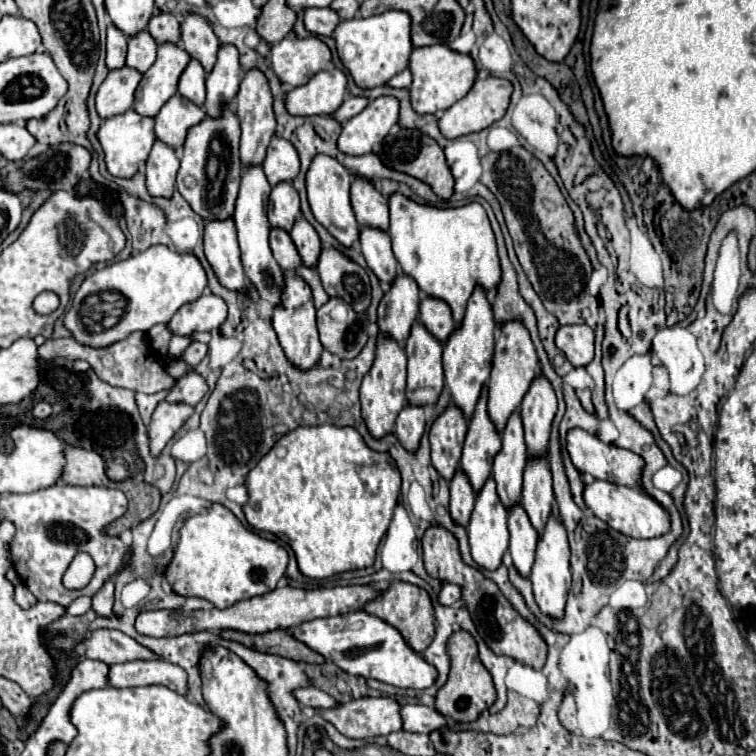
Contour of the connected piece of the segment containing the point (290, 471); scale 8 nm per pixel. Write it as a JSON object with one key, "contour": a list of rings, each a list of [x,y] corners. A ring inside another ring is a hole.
{"contour":[[[323,424],[301,426],[279,438],[267,456],[263,456],[247,474],[245,486],[249,492],[249,500],[243,506],[247,522],[255,530],[287,536],[287,544],[293,548],[303,576],[329,578],[347,570],[373,566],[377,546],[387,532],[387,524],[391,522],[401,496],[401,474],[391,456],[367,448],[355,428],[335,428],[333,424]]]}

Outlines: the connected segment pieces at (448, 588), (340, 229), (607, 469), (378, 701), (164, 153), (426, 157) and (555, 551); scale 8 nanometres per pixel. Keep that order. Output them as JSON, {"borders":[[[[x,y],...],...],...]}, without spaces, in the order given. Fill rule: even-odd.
{"borders":[[[[443,584],[443,586],[441,586],[441,592],[439,592],[439,596],[437,596],[437,602],[443,604],[443,606],[457,608],[457,606],[459,606],[459,596],[461,596],[459,586],[455,586],[455,584]]],[[[317,156],[307,172],[307,196],[313,216],[345,248],[351,248],[361,232],[349,200],[351,182],[353,182],[351,172],[347,172],[347,168],[343,168],[343,164],[339,164],[331,156]]],[[[573,428],[567,432],[567,452],[573,462],[573,466],[587,476],[615,482],[615,484],[625,484],[625,486],[635,486],[639,488],[639,472],[643,470],[643,458],[635,456],[635,452],[627,452],[615,444],[605,444],[597,436],[583,432],[581,428]]],[[[359,698],[319,710],[347,738],[373,738],[401,730],[399,704],[393,698]]],[[[153,144],[147,158],[147,190],[155,198],[171,198],[175,190],[175,176],[179,170],[179,158],[167,144]]],[[[393,128],[387,138],[383,140],[381,144],[381,150],[377,152],[377,156],[381,158],[381,162],[397,172],[405,172],[413,178],[419,178],[423,180],[425,184],[429,184],[433,188],[433,192],[447,200],[451,194],[453,194],[453,186],[455,186],[455,178],[451,176],[451,170],[447,168],[447,162],[445,162],[445,156],[443,156],[443,150],[435,144],[435,140],[431,140],[429,136],[423,136],[421,132],[407,132],[403,128]]],[[[551,516],[547,522],[547,528],[543,530],[543,540],[537,544],[535,554],[535,568],[531,570],[531,582],[533,582],[533,596],[537,606],[547,618],[561,620],[565,614],[565,602],[571,588],[571,570],[569,570],[569,548],[567,548],[567,534],[559,518]]]]}

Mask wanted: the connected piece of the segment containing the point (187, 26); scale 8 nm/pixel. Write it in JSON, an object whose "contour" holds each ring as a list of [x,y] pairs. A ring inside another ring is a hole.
{"contour":[[[187,14],[181,24],[181,46],[191,58],[201,62],[205,74],[213,70],[217,52],[221,48],[215,32],[211,30],[211,24],[207,24],[203,16],[187,16]]]}

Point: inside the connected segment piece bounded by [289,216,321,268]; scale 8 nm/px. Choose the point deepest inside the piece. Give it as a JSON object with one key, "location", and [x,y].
{"location":[305,238]}

